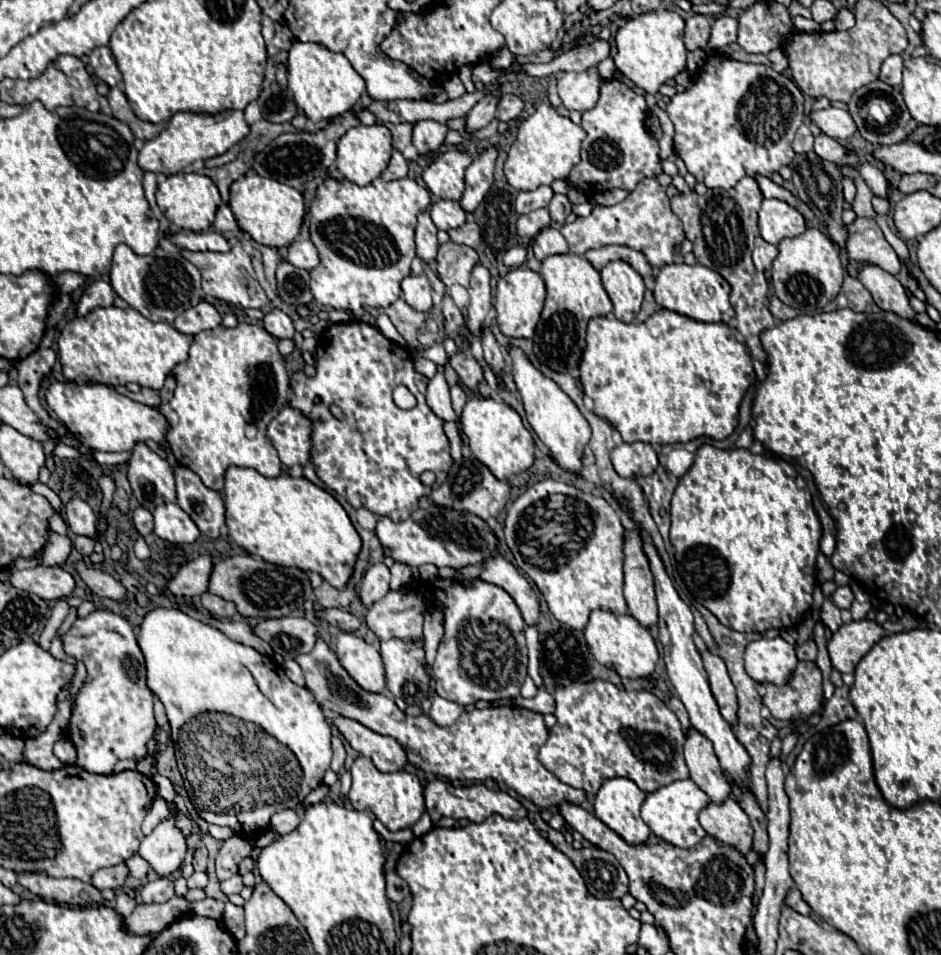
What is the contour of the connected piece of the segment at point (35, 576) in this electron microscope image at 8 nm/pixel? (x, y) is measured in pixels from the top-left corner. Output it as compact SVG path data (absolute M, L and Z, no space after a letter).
M45 565L15 571L15 573L11 573L9 581L13 587L35 593L37 597L41 597L45 601L69 597L75 589L75 581L65 569L45 567Z

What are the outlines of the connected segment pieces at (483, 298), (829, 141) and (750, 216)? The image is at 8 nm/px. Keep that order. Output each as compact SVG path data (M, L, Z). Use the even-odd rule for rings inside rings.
M475 265L471 271L471 283L467 287L471 295L467 327L471 333L477 333L485 325L485 315L491 309L491 287L489 287L489 269L485 265Z
M821 133L821 135L815 137L815 153L821 159L831 161L831 163L835 163L839 167L843 167L843 165L855 165L855 161L857 161L855 155L847 155L845 147L841 143L837 143L837 139L833 139L833 137L825 135L825 133Z
M677 174L673 176L673 185L681 195L671 199L673 213L683 221L687 239L693 243L693 253L697 261L713 271L717 271L731 285L731 305L735 309L737 331L743 337L743 343L749 347L749 353L765 365L765 351L761 351L759 335L761 331L775 325L773 315L767 309L767 281L755 275L751 261L753 241L759 235L757 229L757 211L761 207L761 191L753 177L743 177L731 191L715 189L705 197L699 197L689 189L685 179Z

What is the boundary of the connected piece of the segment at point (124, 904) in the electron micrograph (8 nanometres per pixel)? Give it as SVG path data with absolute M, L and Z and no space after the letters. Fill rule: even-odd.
M119 893L119 895L117 895L117 903L115 903L115 911L117 911L119 915L127 917L127 915L133 913L135 905L137 905L135 899L131 899L127 893Z

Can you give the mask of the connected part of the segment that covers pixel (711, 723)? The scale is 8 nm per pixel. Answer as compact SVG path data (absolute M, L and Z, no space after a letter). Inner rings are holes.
M643 537L643 549L645 549L645 555L647 555L649 563L651 563L651 571L653 571L653 577L655 577L655 593L657 593L657 605L659 605L657 627L659 627L659 641L663 645L663 661L665 661L665 667L667 667L667 675L669 675L679 699L683 701L683 705L685 705L685 709L689 713L691 725L697 731L701 731L703 735L707 735L707 739L711 739L711 743L715 747L715 755L717 755L725 775L731 781L747 787L749 785L747 767L749 767L751 759L749 759L745 747L737 741L737 737L733 733L733 727L719 713L719 705L717 705L717 701L715 701L715 697L713 697L713 693L709 689L707 673L705 673L701 655L699 655L699 651L695 647L695 641L693 641L693 635L695 635L693 613L691 613L689 605L677 595L671 579L665 573L663 561L661 561L661 557L659 557L657 549L653 547L649 537Z

